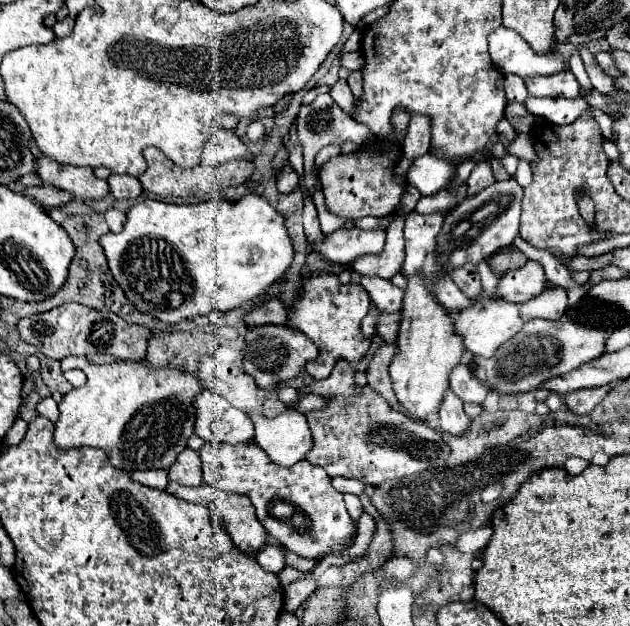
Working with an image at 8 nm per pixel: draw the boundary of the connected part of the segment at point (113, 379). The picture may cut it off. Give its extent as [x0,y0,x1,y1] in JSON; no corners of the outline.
[54,356,202,473]

